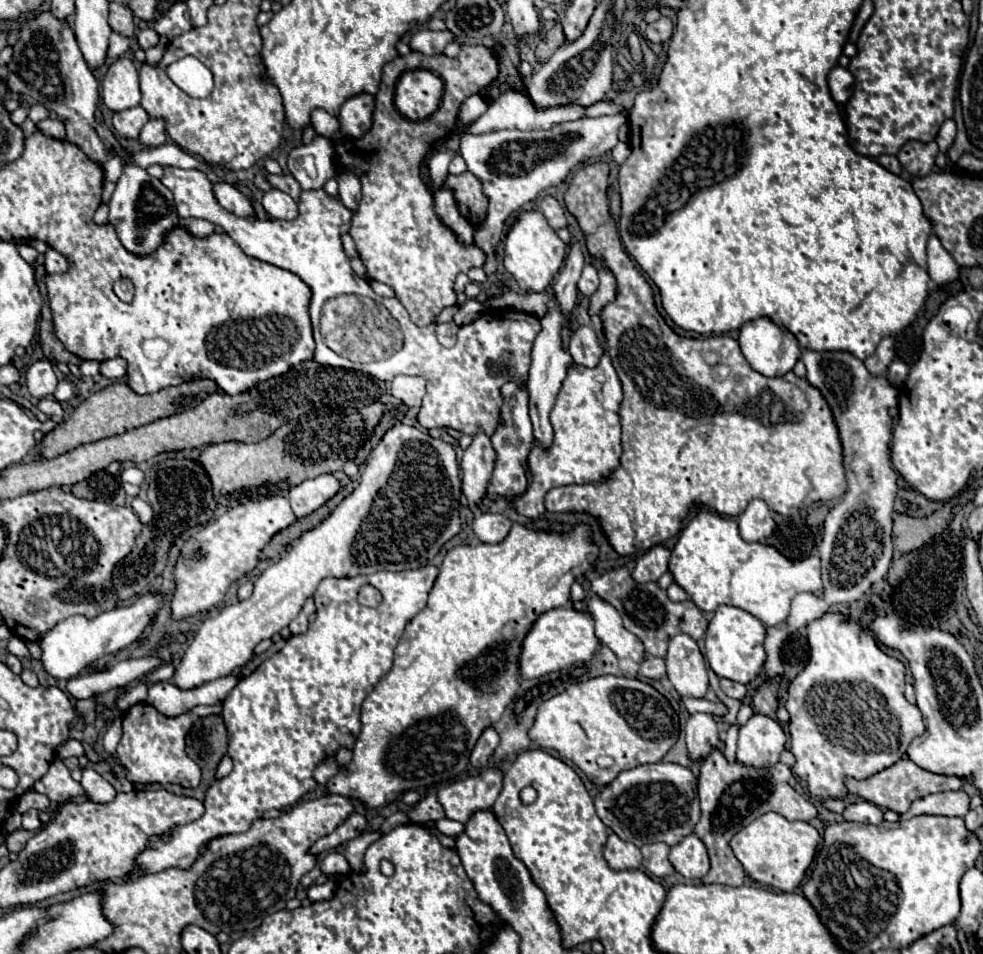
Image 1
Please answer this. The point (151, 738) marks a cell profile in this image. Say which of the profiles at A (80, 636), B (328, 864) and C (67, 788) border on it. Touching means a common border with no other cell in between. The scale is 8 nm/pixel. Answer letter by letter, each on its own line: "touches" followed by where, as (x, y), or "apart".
A: apart
B: apart
C: apart

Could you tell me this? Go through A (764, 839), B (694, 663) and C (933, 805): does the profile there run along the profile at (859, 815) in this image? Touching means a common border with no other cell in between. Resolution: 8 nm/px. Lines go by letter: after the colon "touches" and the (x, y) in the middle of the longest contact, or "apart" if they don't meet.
A: apart
B: apart
C: apart

